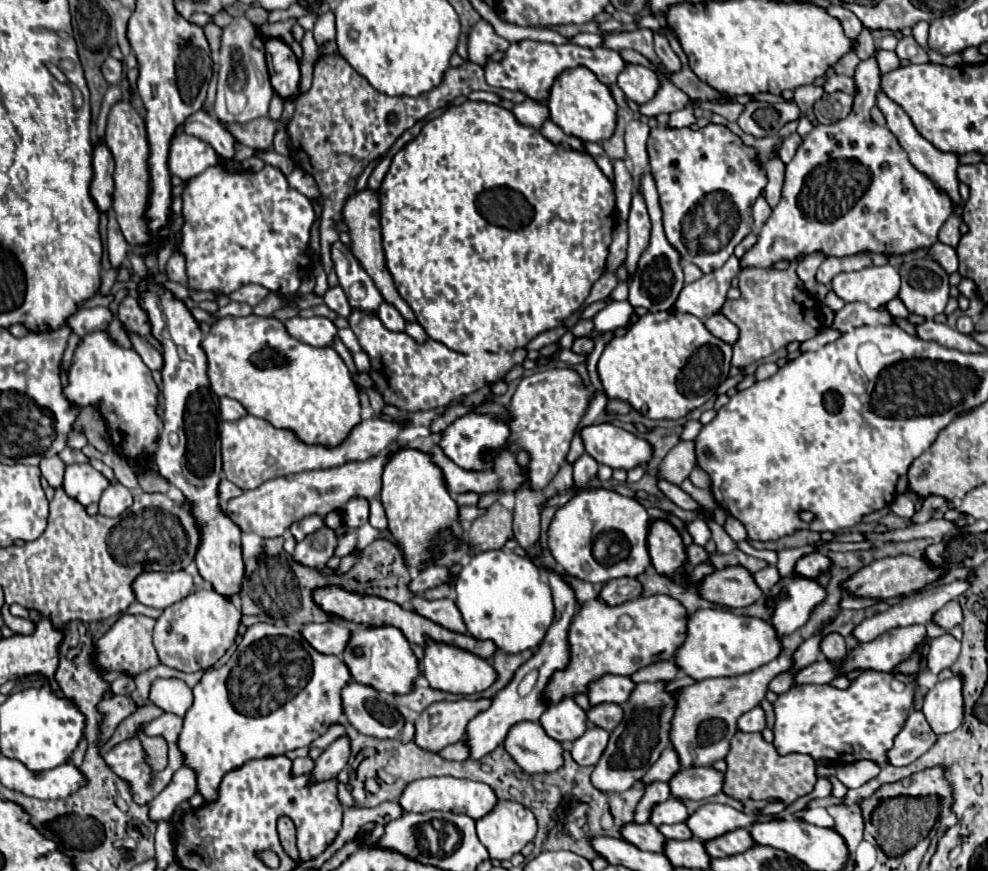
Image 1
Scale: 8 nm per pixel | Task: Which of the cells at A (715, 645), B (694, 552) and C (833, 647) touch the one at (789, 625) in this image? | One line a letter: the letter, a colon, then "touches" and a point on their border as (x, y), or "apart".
A: touches (774, 629)
B: apart
C: apart

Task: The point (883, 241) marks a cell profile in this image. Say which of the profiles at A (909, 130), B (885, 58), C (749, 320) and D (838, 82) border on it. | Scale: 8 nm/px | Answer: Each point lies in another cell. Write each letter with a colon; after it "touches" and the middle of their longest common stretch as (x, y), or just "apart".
A: touches (917, 168)
B: touches (877, 64)
C: touches (756, 266)
D: touches (854, 85)

